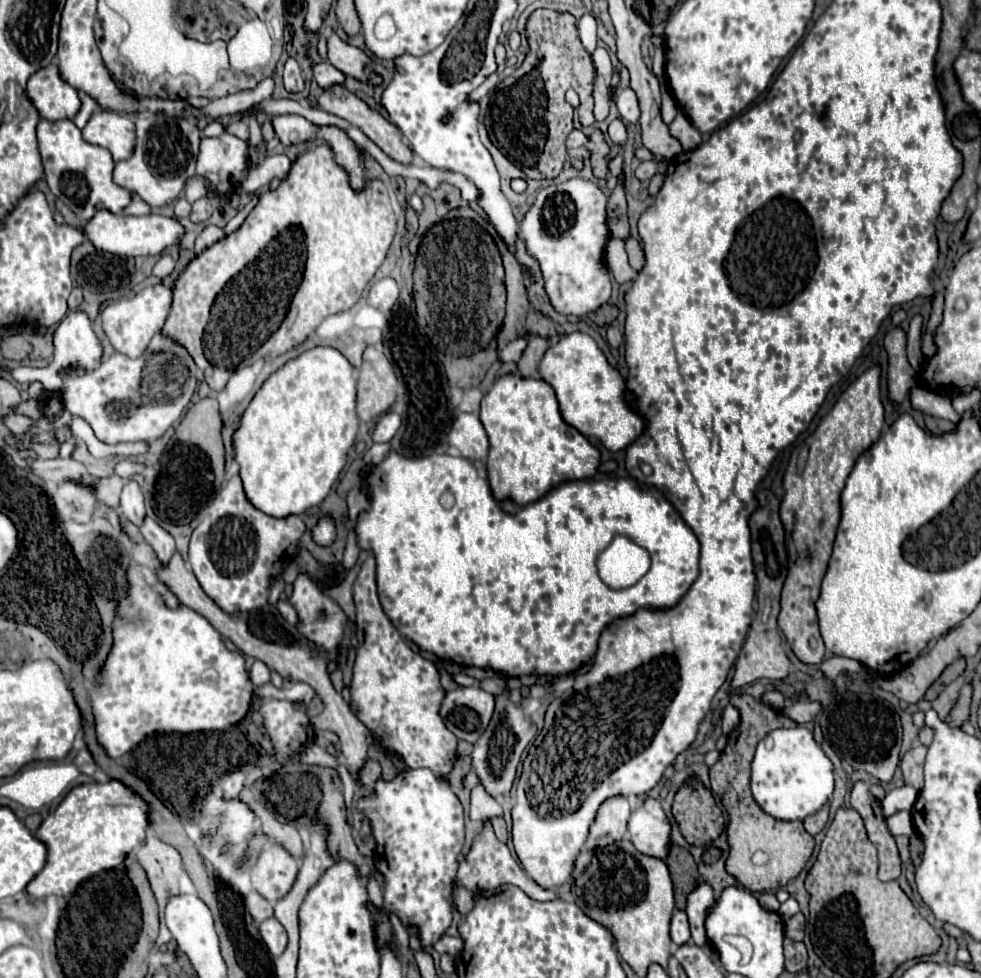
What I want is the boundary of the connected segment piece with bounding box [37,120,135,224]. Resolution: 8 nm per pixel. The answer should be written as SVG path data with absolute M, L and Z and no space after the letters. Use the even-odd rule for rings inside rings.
M41 120L37 126L39 152L45 166L45 180L55 198L59 198L83 224L87 224L99 208L121 214L135 198L127 188L121 188L113 182L113 158L111 152L93 146L81 138L81 130L71 120Z

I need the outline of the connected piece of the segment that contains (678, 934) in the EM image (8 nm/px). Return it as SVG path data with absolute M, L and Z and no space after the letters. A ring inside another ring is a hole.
M675 910L671 916L671 940L681 946L691 940L689 924L687 924L687 914L683 910Z

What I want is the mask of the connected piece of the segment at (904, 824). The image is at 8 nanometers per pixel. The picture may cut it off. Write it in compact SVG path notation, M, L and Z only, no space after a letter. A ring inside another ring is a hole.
M903 810L903 812L897 812L893 816L887 818L887 824L889 824L889 830L893 836L913 836L915 834L915 826L913 826L913 820L911 820L911 812Z

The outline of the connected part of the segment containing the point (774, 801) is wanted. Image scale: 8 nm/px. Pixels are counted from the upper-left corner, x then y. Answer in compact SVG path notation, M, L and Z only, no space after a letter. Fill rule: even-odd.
M779 728L757 744L751 764L751 792L769 816L785 822L803 822L831 800L833 788L833 764L807 728Z

